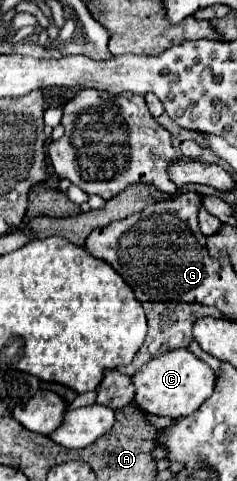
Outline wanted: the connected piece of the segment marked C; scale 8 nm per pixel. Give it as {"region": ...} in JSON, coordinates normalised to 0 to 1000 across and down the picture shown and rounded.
{"region":[[[785,723],[692,732],[692,740],[641,744],[624,757],[608,757],[608,765],[591,765],[557,782],[557,798],[574,807],[565,836],[624,861],[717,869],[793,865],[819,852],[835,852],[869,827],[895,823],[903,790],[911,790],[903,769],[869,753],[835,748]]]}

